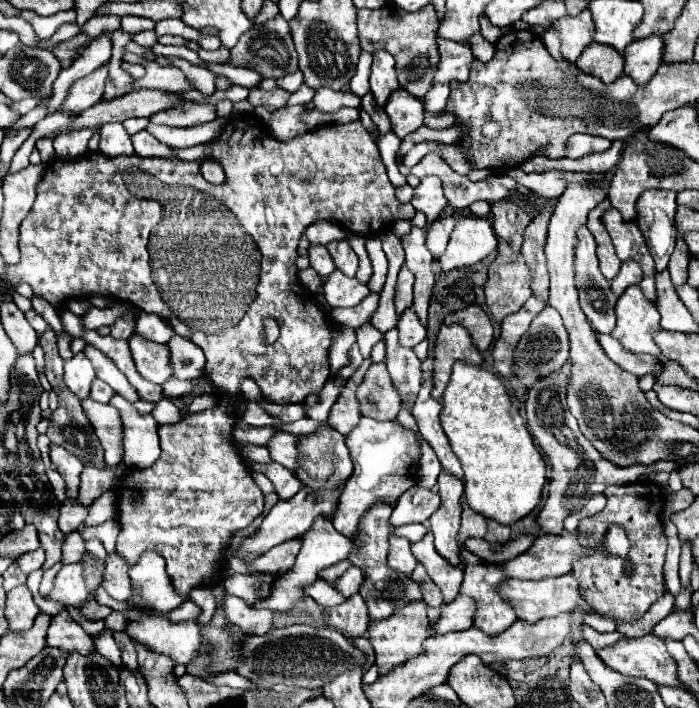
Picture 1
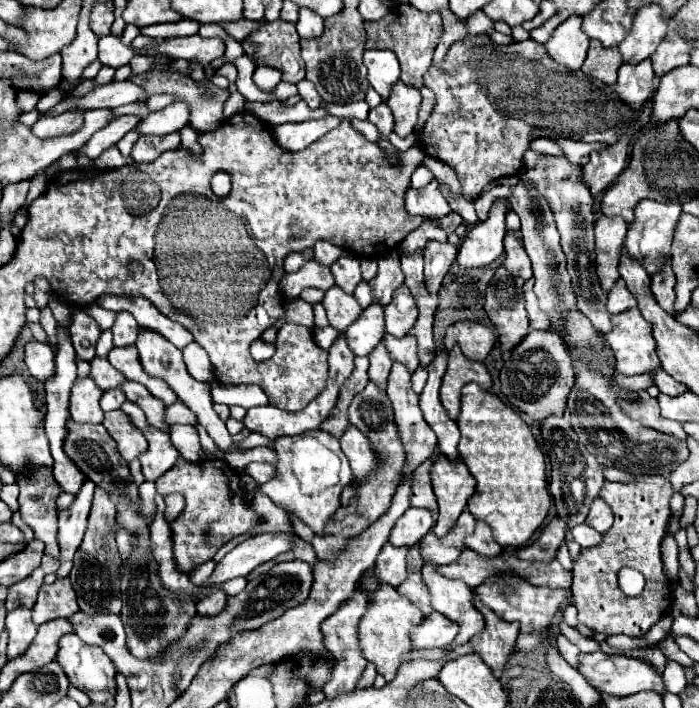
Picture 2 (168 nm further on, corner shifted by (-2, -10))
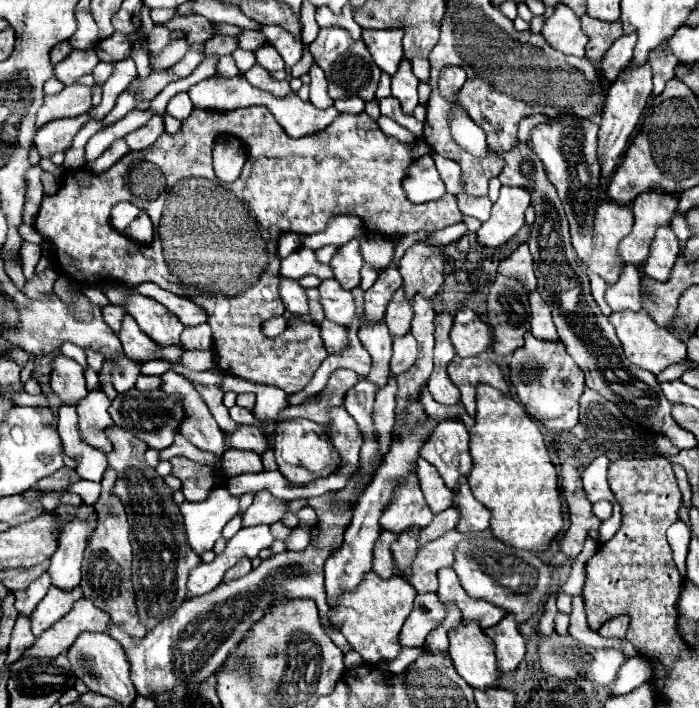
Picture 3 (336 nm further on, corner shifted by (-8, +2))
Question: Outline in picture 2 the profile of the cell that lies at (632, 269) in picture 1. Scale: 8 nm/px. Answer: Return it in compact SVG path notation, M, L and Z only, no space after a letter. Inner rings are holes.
M619 278L615 282L615 286L611 288L611 292L607 294L607 312L609 314L621 314L629 308L635 308L637 306L637 300L635 296L625 288L625 282Z

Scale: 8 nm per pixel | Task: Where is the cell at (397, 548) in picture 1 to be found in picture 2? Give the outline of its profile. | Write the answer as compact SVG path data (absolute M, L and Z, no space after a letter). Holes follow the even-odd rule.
M385 544L375 560L375 568L373 574L377 576L377 580L381 584L389 584L389 586L399 586L405 576L407 576L407 552L409 548L397 548L393 544Z

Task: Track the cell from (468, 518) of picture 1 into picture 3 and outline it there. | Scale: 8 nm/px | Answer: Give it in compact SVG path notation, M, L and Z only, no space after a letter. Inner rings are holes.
M453 506L447 508L447 510L443 510L443 512L439 512L439 514L435 514L433 522L421 530L421 534L419 534L419 544L427 544L427 542L431 542L431 540L437 540L437 538L441 538L445 532L453 530L453 528L457 526L457 522L459 522L459 516L461 516L459 508L453 508Z

